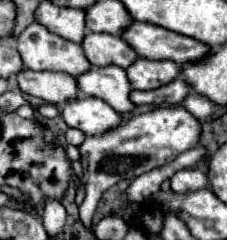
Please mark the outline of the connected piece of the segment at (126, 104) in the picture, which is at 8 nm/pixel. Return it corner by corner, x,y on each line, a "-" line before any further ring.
105,66
105,68
91,68
89,72
77,78
79,92
83,96
101,98
109,106
113,106
119,114
133,112
137,106
129,102
129,94
133,88
129,86
129,78
123,68
119,66

